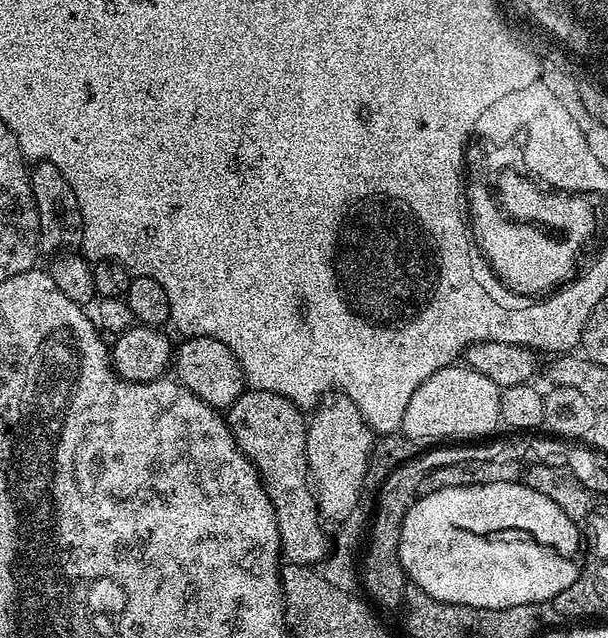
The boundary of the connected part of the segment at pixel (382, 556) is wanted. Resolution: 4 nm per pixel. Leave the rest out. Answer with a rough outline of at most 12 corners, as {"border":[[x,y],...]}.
{"border":[[415,458],[384,481],[360,560],[365,595],[398,608],[408,577],[399,522],[426,468]]}

